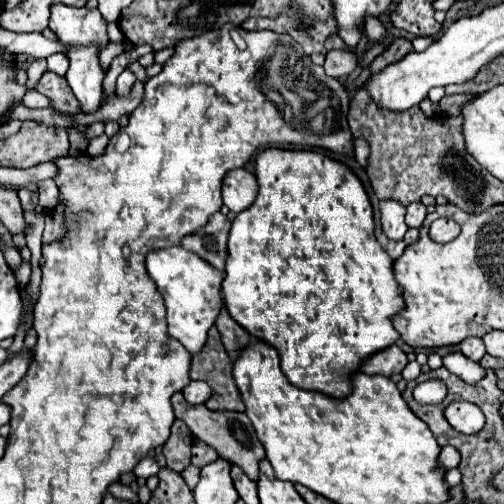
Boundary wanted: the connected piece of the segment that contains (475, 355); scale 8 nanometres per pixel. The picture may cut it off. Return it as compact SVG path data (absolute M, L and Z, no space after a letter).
M465 338L459 346L461 346L461 352L469 360L475 360L475 362L479 362L483 358L483 354L485 354L485 344L483 344L481 338Z

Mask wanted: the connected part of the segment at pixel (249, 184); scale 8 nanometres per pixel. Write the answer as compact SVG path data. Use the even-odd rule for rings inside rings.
M235 168L229 170L223 178L223 204L231 210L231 212L241 212L247 206L253 204L255 196L257 196L257 184L255 184L255 176L251 172L247 172L245 168Z

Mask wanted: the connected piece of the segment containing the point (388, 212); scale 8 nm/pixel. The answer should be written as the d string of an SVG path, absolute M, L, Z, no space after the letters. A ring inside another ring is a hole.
M381 202L381 224L389 240L403 240L409 230L405 224L405 208L399 202Z

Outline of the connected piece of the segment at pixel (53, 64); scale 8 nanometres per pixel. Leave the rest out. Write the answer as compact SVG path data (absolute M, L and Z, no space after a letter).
M53 54L53 56L49 56L47 58L47 66L49 66L49 70L53 70L55 74L59 74L59 76L65 76L67 74L67 70L69 70L69 58L67 58L67 54Z

